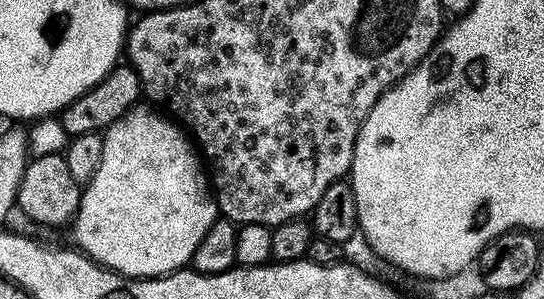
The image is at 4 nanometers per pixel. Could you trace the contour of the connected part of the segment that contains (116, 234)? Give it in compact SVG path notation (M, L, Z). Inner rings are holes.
M135 107L110 129L104 130L101 166L84 186L71 230L72 244L92 261L124 277L144 279L164 277L166 273L186 268L211 223L219 220L219 210L210 182L201 181L203 161L194 142L164 112L141 108Z

